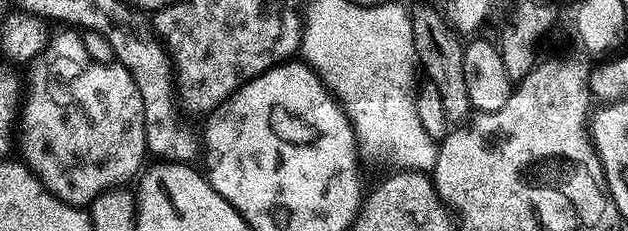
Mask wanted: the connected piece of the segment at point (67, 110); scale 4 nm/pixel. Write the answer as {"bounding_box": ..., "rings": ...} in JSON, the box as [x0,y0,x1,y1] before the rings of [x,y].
{"bounding_box":[17,30,147,208],"rings":[[[78,30],[60,31],[63,31],[60,35],[55,33],[50,36],[47,47],[30,64],[31,83],[29,79],[29,88],[21,107],[23,133],[20,137],[18,134],[17,141],[23,145],[22,162],[53,194],[75,207],[86,208],[106,190],[118,188],[127,183],[126,179],[134,180],[140,174],[147,155],[145,113],[141,93],[133,77],[118,61],[93,61]]]}

